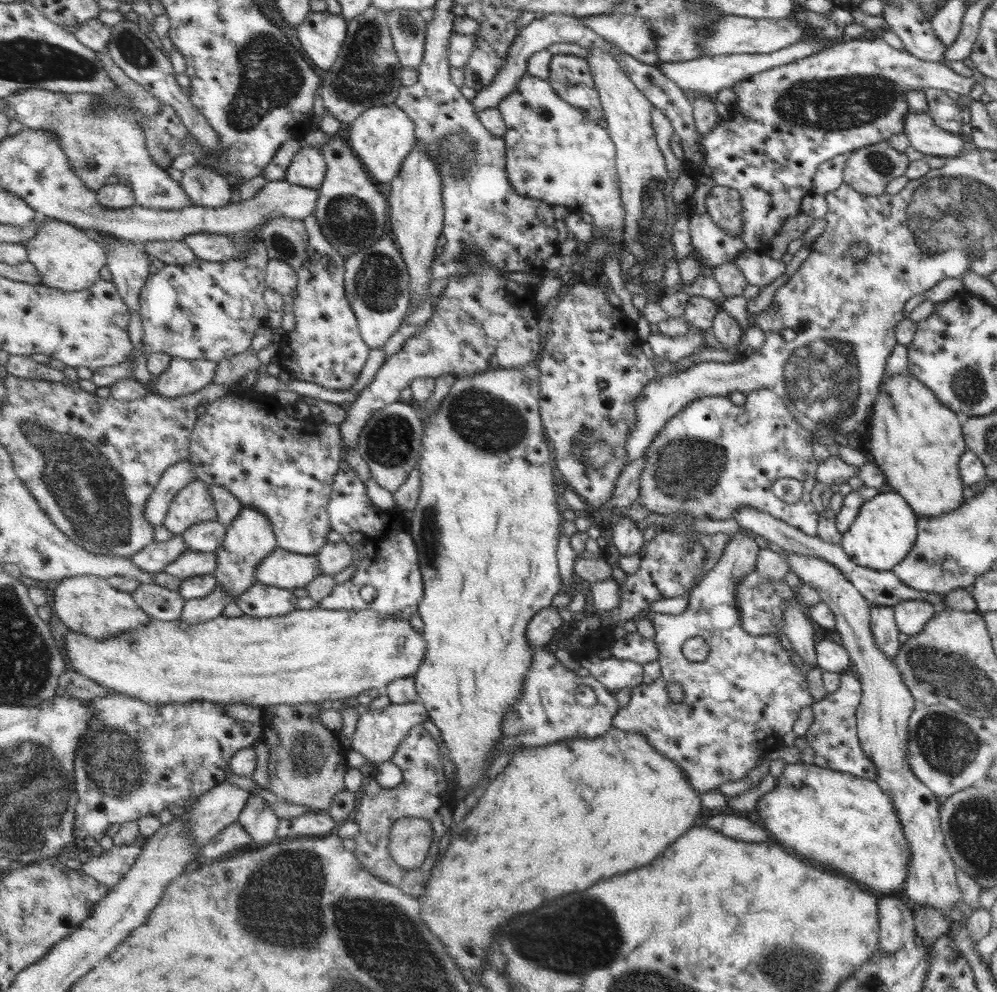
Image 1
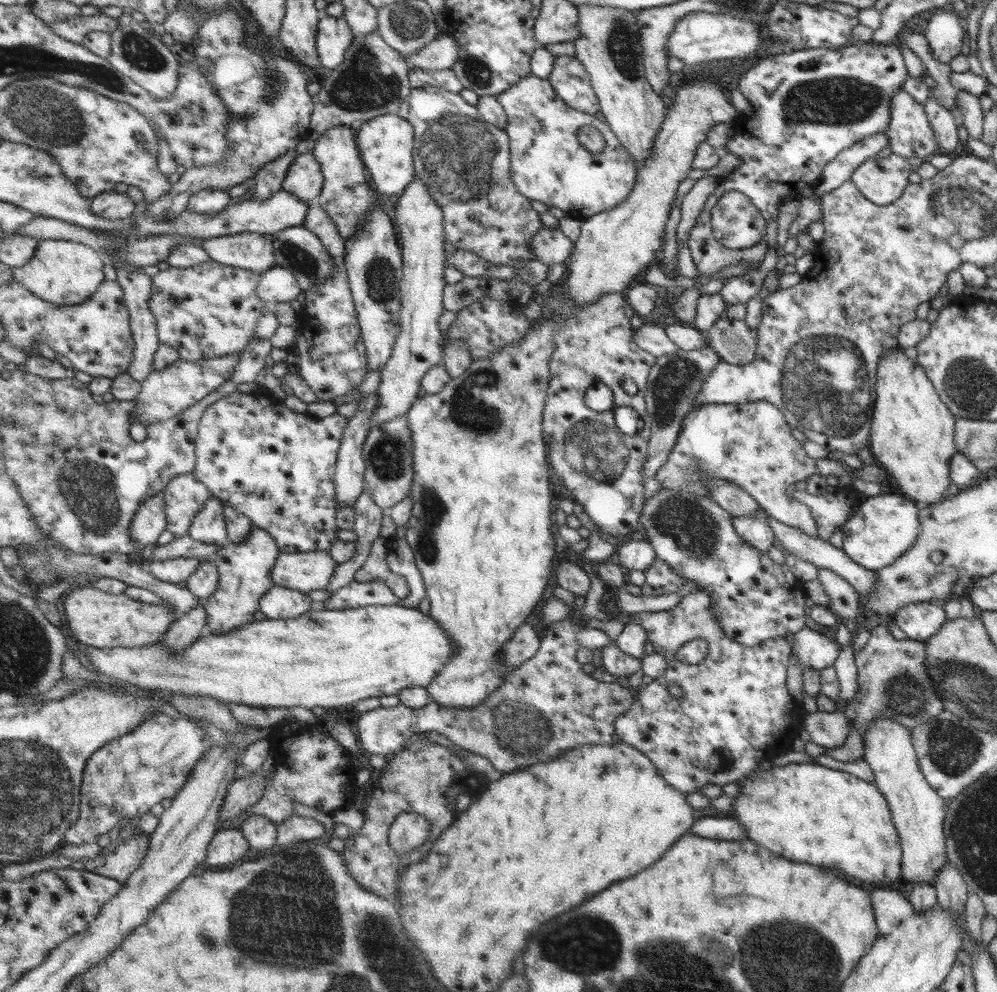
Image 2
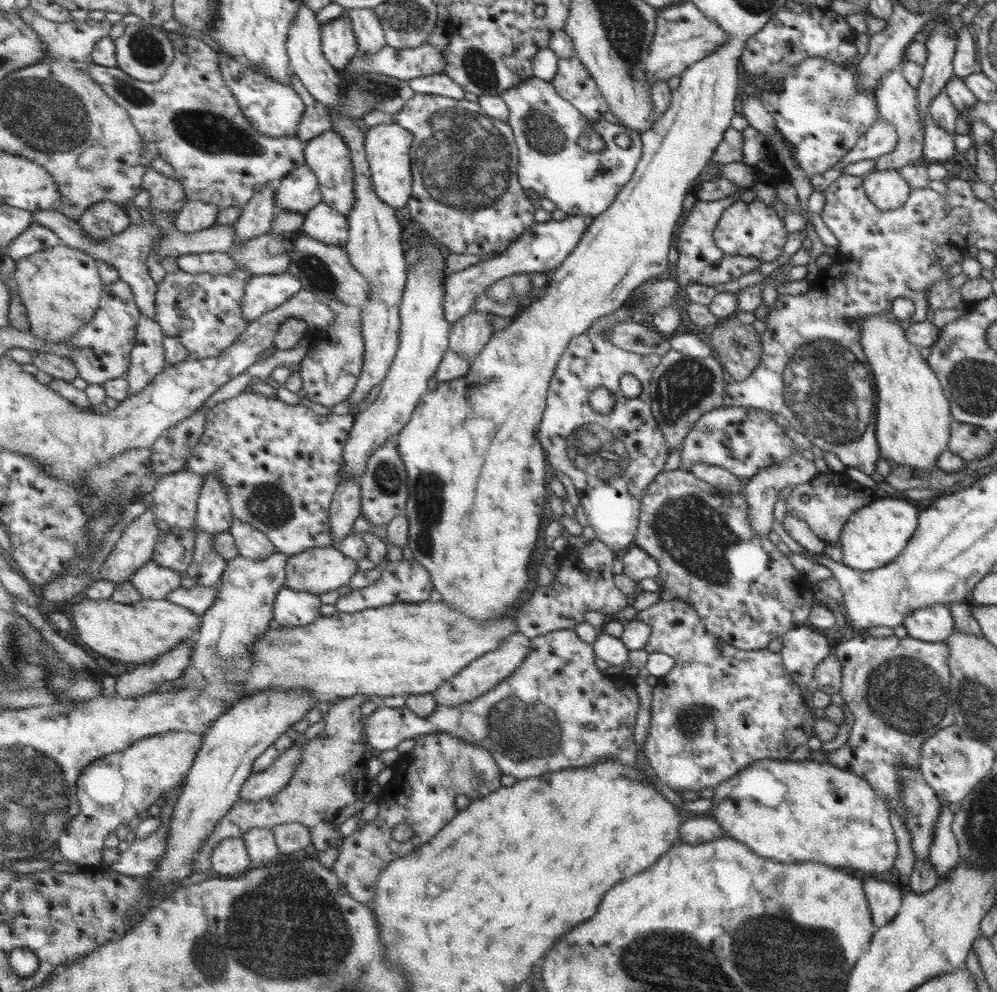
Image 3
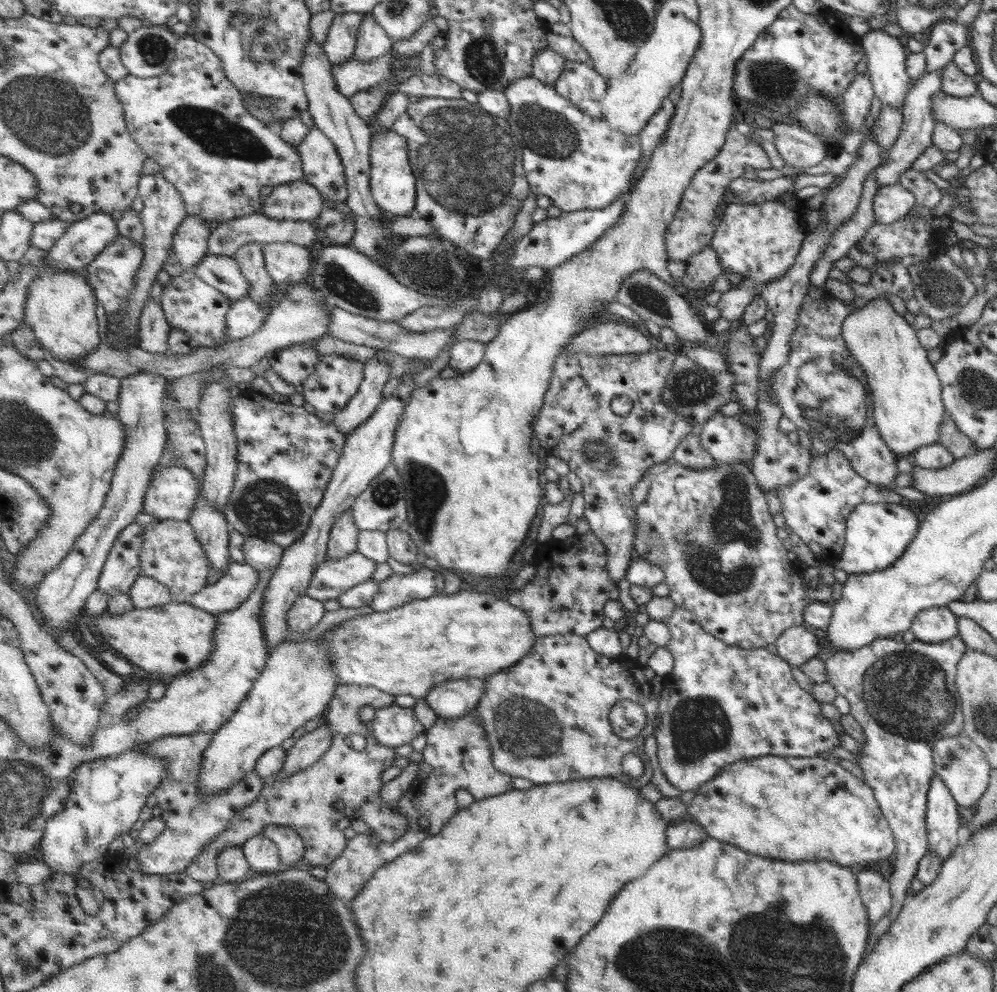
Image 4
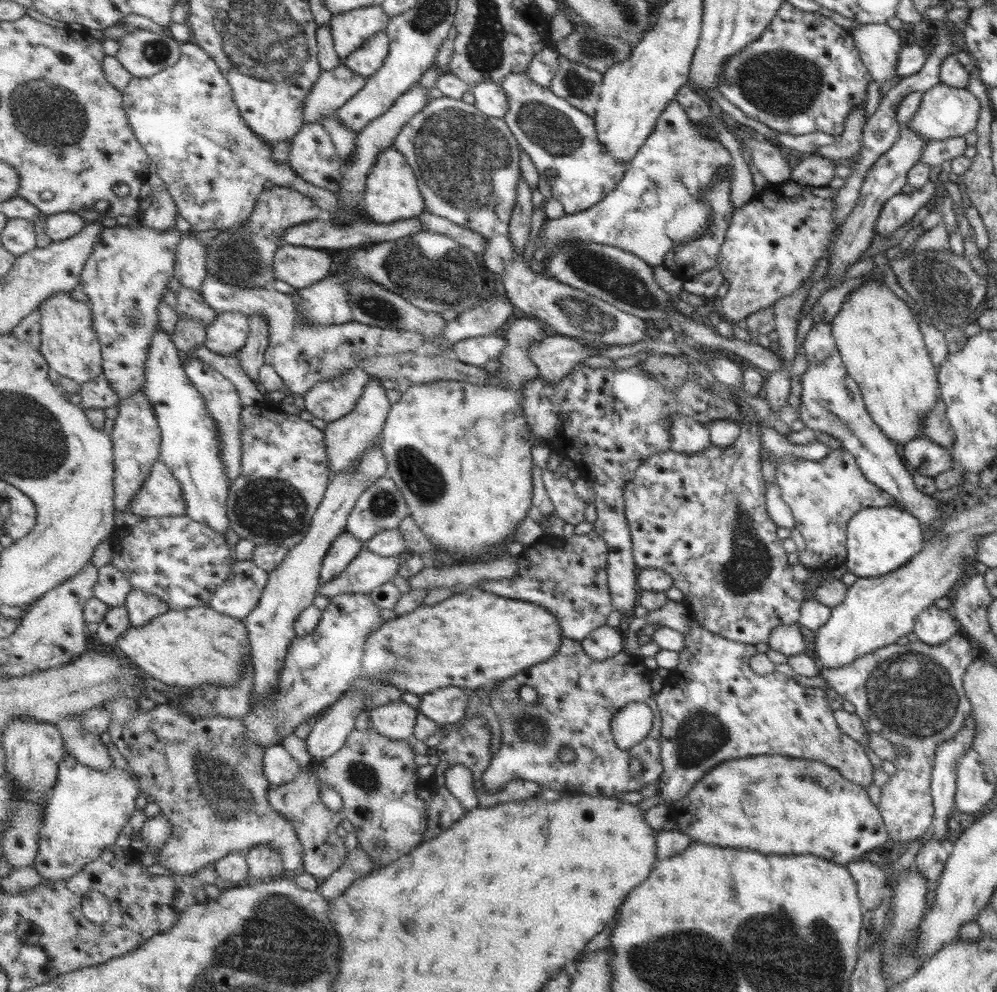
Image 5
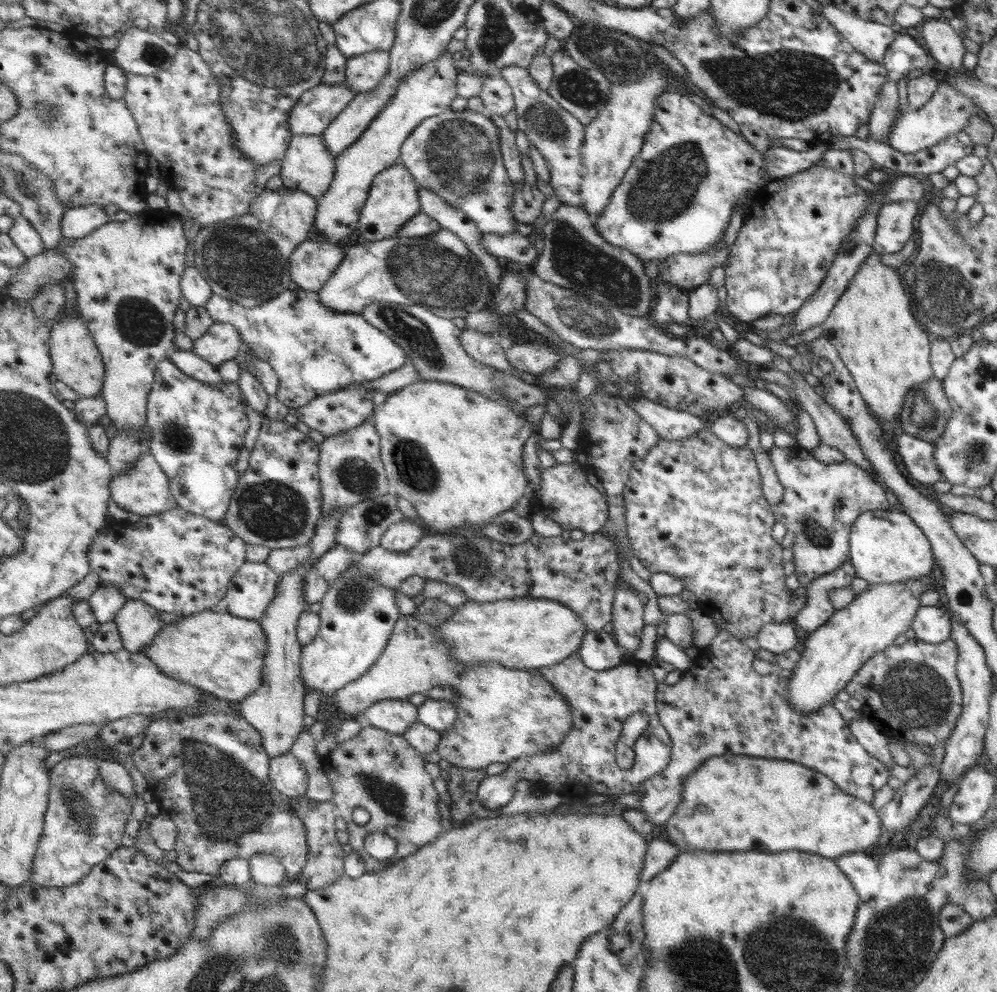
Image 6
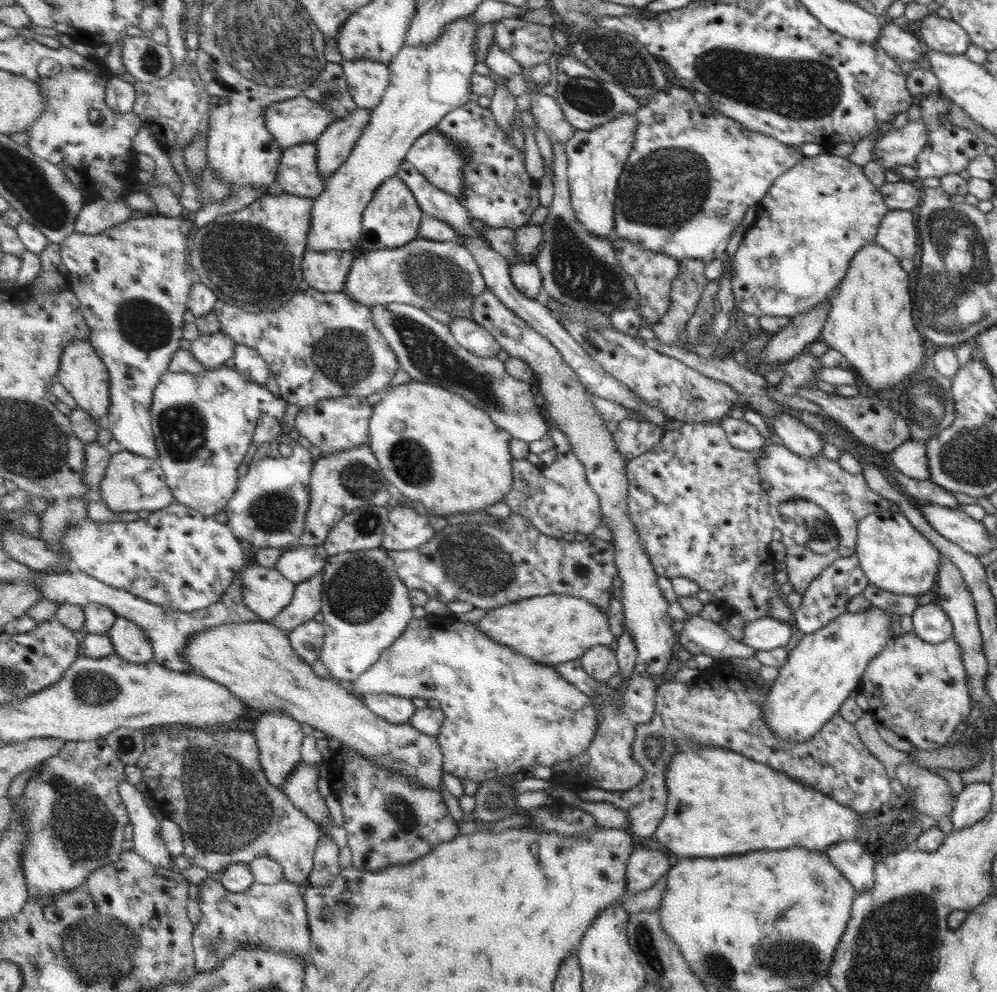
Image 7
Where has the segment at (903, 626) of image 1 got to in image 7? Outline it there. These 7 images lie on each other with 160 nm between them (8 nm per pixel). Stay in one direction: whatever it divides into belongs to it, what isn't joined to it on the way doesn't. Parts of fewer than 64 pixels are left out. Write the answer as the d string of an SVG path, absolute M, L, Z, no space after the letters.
M932 603L917 605L910 617L913 632L929 644L943 642L952 634L951 624L939 605Z

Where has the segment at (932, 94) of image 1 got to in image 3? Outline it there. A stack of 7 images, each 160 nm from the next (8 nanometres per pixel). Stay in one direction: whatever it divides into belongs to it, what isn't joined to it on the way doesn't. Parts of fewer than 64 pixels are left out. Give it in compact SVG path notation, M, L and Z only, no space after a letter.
M928 113L923 121L923 154L922 158L926 163L945 162L956 152L953 142L953 135L937 128Z

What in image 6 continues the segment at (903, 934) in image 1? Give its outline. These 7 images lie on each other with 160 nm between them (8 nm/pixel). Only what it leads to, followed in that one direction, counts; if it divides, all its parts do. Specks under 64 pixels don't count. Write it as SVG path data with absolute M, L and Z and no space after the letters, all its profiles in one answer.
M853 851L841 854L832 861L852 884L861 902L876 895L880 883L876 860L871 860L861 852Z

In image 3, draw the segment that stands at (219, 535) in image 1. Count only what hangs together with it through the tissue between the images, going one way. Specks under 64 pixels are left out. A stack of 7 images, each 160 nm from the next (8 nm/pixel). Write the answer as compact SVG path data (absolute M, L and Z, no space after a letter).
M213 474L206 476L205 480L198 502L198 516L194 530L197 533L214 535L229 531L234 523L234 514L223 481Z

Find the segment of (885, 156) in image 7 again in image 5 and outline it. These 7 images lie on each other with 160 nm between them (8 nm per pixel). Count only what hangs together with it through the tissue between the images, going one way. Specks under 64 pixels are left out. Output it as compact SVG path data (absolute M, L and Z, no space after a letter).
M939 83L922 93L919 108L905 125L911 128L911 131L919 133L927 142L963 137L976 127L979 107L976 96L967 89L953 88Z

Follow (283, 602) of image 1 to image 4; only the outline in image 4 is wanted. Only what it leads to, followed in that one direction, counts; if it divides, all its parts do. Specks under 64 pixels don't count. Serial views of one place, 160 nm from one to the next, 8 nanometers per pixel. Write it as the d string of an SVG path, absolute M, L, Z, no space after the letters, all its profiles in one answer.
M305 595L295 601L287 615L287 624L293 632L308 633L323 618L323 603L312 596Z

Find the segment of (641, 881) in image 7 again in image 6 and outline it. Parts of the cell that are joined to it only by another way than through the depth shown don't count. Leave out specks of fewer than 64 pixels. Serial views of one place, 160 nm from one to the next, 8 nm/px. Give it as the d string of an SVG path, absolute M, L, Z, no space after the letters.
M650 839L642 874L643 882L655 878L662 870L669 868L681 852L683 851L675 843L667 839Z

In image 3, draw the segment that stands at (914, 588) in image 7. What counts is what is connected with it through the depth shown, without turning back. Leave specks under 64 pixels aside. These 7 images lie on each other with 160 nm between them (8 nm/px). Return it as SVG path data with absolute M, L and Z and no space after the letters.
M879 497L859 508L843 524L838 542L842 555L839 562L849 568L867 571L895 560L917 528L917 510L905 500Z

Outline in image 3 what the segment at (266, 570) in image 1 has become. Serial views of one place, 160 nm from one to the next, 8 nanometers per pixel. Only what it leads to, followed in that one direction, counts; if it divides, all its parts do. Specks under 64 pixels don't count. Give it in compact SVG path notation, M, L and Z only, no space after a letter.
M336 546L311 548L288 558L286 586L299 592L308 592L314 595L325 594L325 592L333 592L341 586L348 586L358 570L357 561L343 554Z

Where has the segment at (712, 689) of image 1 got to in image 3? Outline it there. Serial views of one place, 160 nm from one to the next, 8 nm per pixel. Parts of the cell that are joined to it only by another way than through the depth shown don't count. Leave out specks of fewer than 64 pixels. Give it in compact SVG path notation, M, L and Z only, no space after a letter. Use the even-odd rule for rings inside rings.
M795 452L782 460L782 463L760 468L753 479L743 481L743 499L749 506L749 522L754 532L764 536L763 538L767 537L774 520L772 511L778 492L791 484L809 482L816 476L816 473L813 463L805 459L800 453ZM679 598L671 601L659 600L654 605L647 607L641 612L637 611L635 620L642 620L652 628L650 644L659 652L664 652L675 659L676 665L673 670L663 677L663 682L654 687L654 699L652 704L651 728L647 741L644 744L644 754L647 761L653 767L661 782L667 784L676 791L693 790L698 791L703 788L715 787L717 784L733 777L743 767L763 759L784 760L797 748L806 744L809 736L814 736L814 718L811 708L807 707L804 699L800 695L800 690L796 687L790 674L783 668L781 657L777 653L769 651L767 648L754 652L746 652L743 649L735 649L726 641L719 640L712 633L708 633L697 614L697 609L693 604Z

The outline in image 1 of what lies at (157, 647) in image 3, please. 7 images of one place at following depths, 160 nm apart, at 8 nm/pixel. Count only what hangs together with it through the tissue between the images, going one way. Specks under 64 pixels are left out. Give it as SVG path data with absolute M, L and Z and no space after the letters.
M71 576L59 580L53 592L52 610L68 630L82 632L87 636L101 640L108 636L117 636L134 628L141 628L151 623L151 616L135 602L132 593L115 588L102 576Z

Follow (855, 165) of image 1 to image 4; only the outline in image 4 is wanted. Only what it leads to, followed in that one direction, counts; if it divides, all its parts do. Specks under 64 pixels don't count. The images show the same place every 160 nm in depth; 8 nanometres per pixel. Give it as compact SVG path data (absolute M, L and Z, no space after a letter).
M899 183L880 186L872 198L874 220L891 224L906 216L914 205L914 196Z

